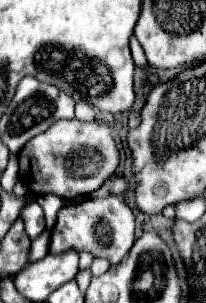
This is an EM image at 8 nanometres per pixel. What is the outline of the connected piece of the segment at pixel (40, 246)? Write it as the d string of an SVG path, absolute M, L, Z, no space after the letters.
M45 230L39 237L31 241L28 263L38 261L49 253L50 232Z

